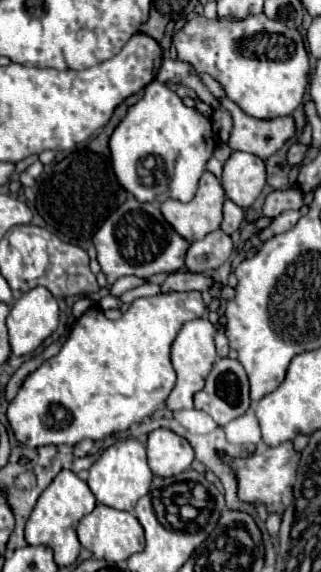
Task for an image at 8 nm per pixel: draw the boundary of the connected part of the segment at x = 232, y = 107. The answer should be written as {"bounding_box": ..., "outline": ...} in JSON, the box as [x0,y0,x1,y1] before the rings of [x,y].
{"bounding_box":[218,97,296,159],"outline":[[[222,97],[218,101],[234,117],[234,129],[230,133],[230,141],[227,142],[234,151],[248,151],[252,155],[268,159],[278,149],[282,149],[286,141],[292,139],[296,133],[296,123],[292,115],[264,121],[246,115],[228,97]]]}

